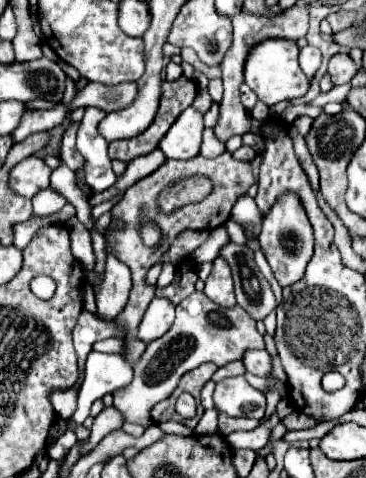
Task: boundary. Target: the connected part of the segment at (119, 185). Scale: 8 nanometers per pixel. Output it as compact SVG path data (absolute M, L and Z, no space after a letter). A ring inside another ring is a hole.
M154 149L152 153L142 155L142 157L136 157L134 161L126 163L126 171L116 179L116 185L114 185L114 187L110 187L110 189L106 189L106 191L102 191L102 193L94 193L92 199L88 199L90 207L96 207L96 205L100 205L102 201L110 201L112 197L124 193L124 191L126 191L128 187L132 187L138 179L142 179L142 177L150 175L152 171L156 171L156 169L164 163L164 159L166 159L166 157L162 155L162 151L160 151L160 149Z

